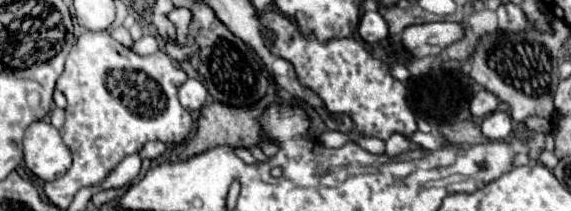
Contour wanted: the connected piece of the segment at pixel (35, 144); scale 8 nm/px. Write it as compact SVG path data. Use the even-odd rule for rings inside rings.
M33 122L23 138L25 166L41 180L53 180L71 166L69 148L49 122Z

